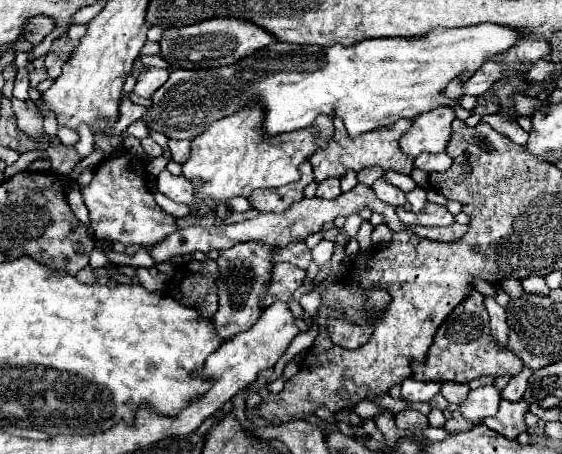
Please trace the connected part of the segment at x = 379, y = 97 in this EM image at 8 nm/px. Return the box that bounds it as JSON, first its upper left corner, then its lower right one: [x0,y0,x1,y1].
[144,24,522,140]

